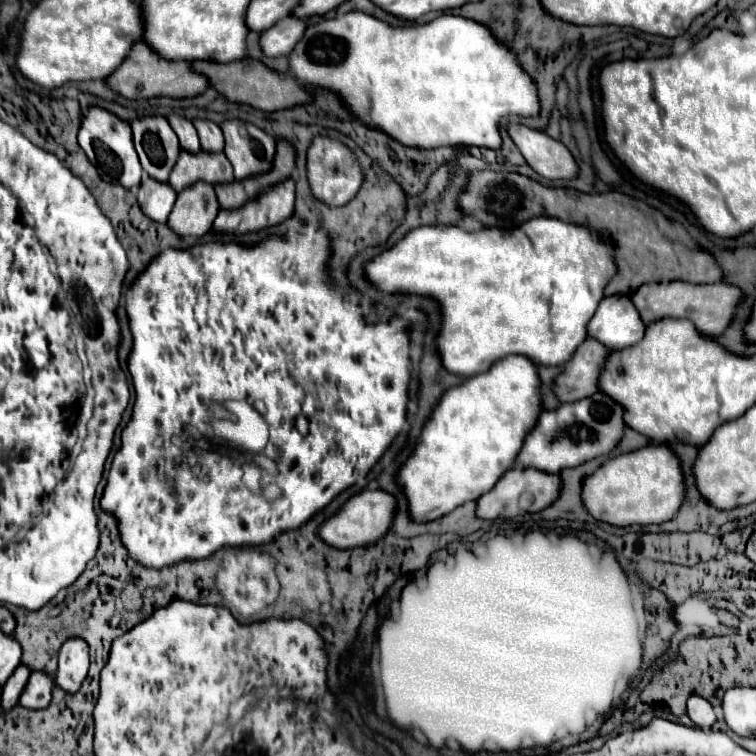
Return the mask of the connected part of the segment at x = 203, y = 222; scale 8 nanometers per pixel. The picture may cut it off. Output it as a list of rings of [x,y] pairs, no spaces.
[[[195,185],[195,189],[185,189],[183,193],[177,195],[177,201],[169,215],[167,225],[179,237],[203,237],[211,229],[217,213],[219,213],[219,203],[211,185]]]

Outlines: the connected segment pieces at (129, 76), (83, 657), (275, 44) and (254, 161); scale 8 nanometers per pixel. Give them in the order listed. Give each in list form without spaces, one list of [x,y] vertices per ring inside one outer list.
[[[137,41],[123,63],[105,79],[107,85],[119,93],[125,99],[133,99],[133,89],[137,89],[137,95],[143,99],[153,97],[171,97],[171,99],[187,99],[203,93],[207,89],[207,77],[193,73],[189,69],[187,61],[163,61],[159,59],[143,41]]]
[[[83,639],[67,641],[59,651],[59,669],[55,675],[57,687],[65,693],[77,693],[89,671],[89,649]]]
[[[285,17],[277,21],[273,27],[261,33],[259,45],[263,55],[267,57],[287,55],[295,47],[295,41],[299,41],[299,37],[303,35],[303,29],[305,29],[305,21],[295,17]]]
[[[237,119],[225,121],[221,125],[225,135],[225,157],[233,165],[235,181],[267,173],[275,155],[275,141],[251,123],[241,123]]]

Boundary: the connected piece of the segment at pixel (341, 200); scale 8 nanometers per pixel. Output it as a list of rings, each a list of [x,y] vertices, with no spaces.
[[[315,137],[307,151],[307,181],[311,195],[317,201],[325,203],[327,207],[341,207],[353,199],[353,187],[359,187],[363,183],[363,177],[359,173],[355,155],[345,145],[327,137]]]

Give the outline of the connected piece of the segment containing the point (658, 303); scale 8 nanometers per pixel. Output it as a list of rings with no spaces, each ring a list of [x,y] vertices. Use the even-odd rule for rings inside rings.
[[[673,281],[673,283],[645,283],[631,295],[631,301],[639,311],[639,317],[643,319],[643,323],[651,323],[657,317],[689,319],[703,337],[717,337],[731,323],[735,305],[741,301],[741,297],[743,295],[739,287],[733,287],[727,283],[691,285],[683,281]]]

